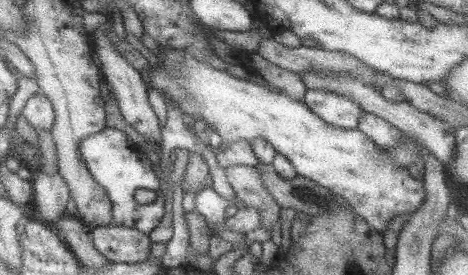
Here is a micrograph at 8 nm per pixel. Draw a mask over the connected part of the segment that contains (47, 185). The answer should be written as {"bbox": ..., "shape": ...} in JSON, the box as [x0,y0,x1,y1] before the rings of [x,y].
{"bbox":[32,172,69,221],"shape":[[[58,172],[36,173],[32,183],[34,211],[38,211],[42,221],[56,221],[65,213],[69,200],[69,189]]]}

